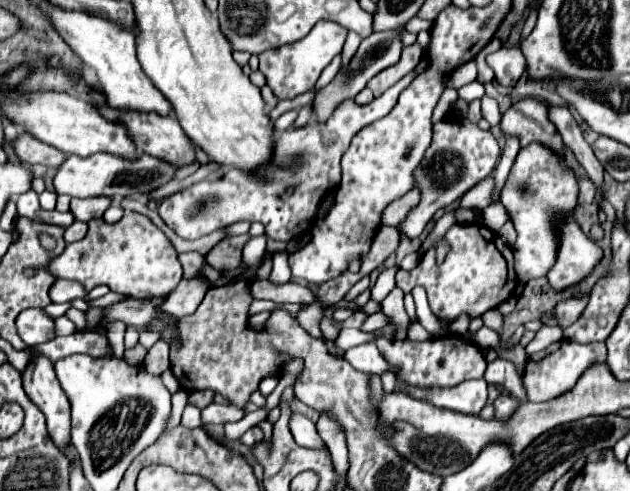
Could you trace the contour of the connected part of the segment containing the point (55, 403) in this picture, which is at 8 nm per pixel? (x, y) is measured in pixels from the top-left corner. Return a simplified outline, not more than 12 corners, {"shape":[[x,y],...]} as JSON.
{"shape":[[45,355],[31,357],[23,389],[47,417],[57,447],[71,439],[69,401]]}

